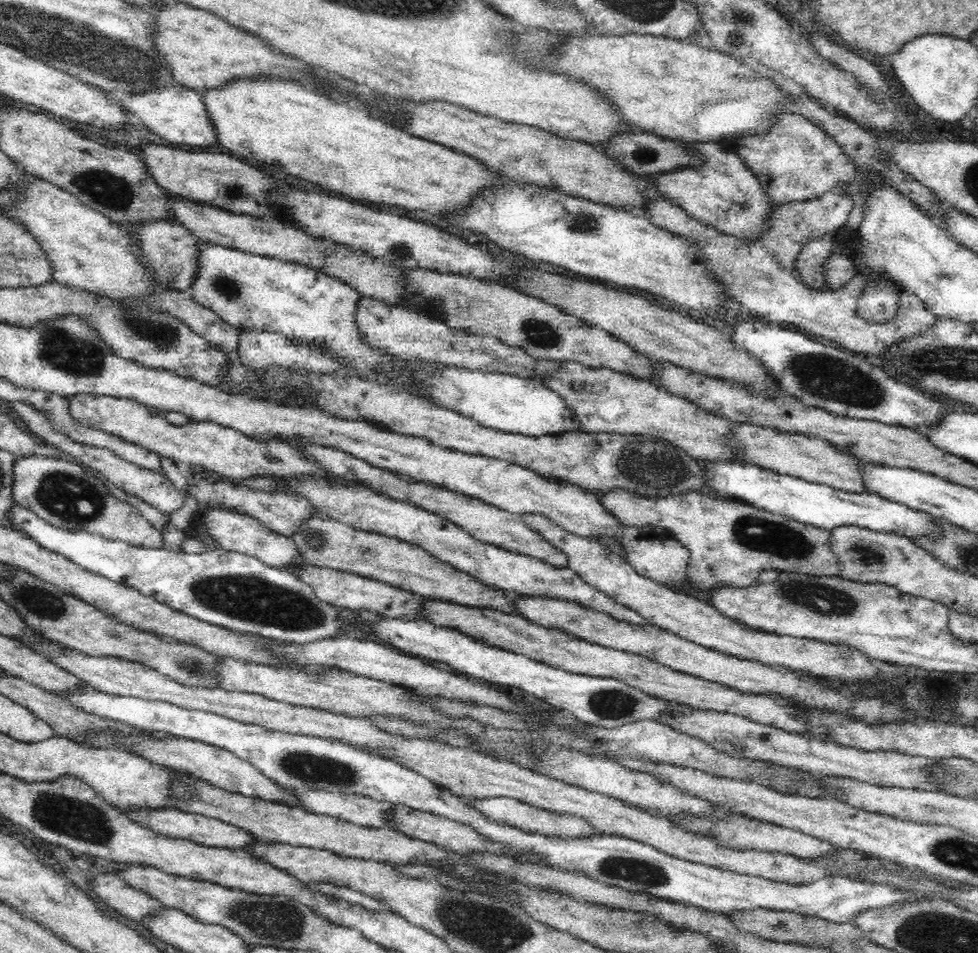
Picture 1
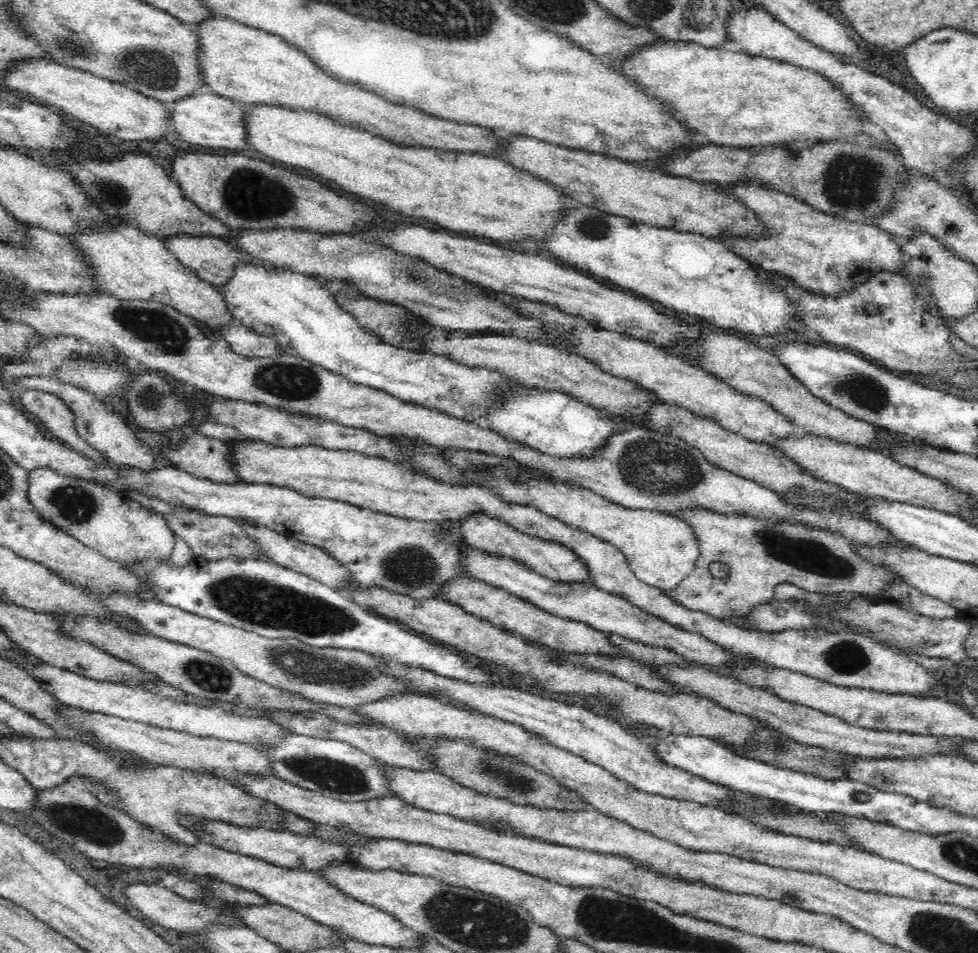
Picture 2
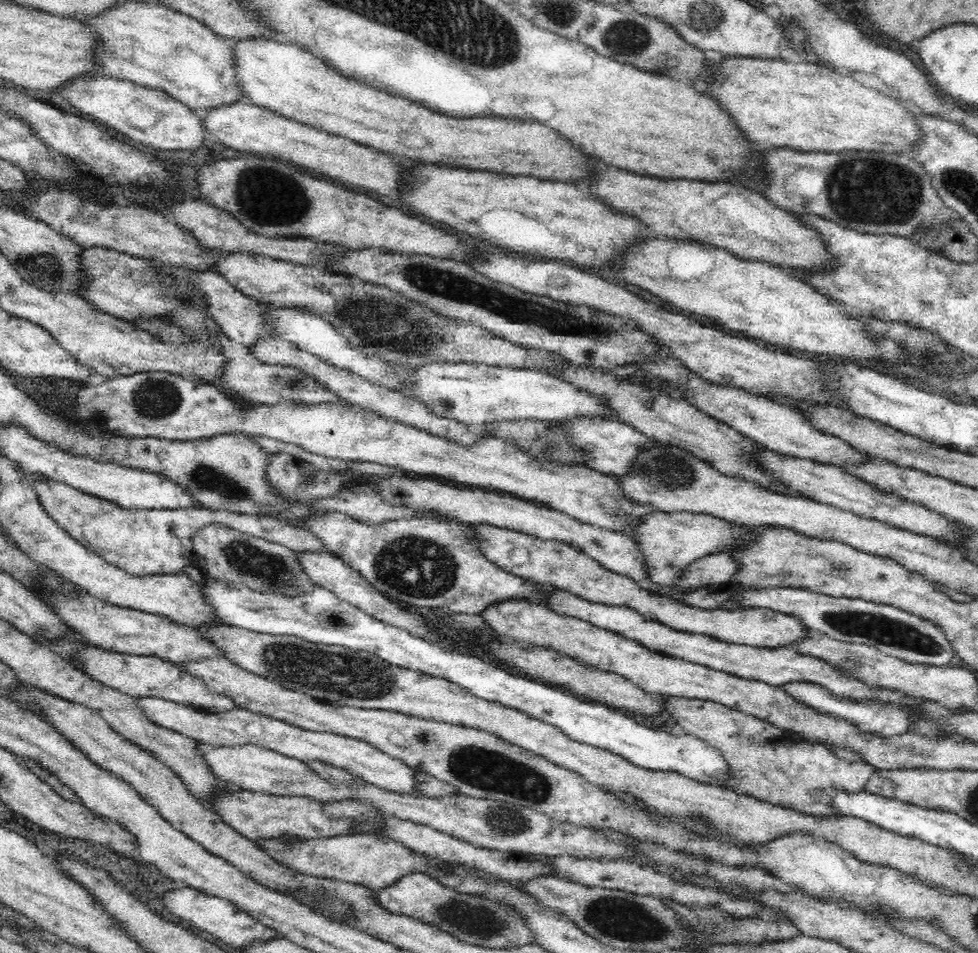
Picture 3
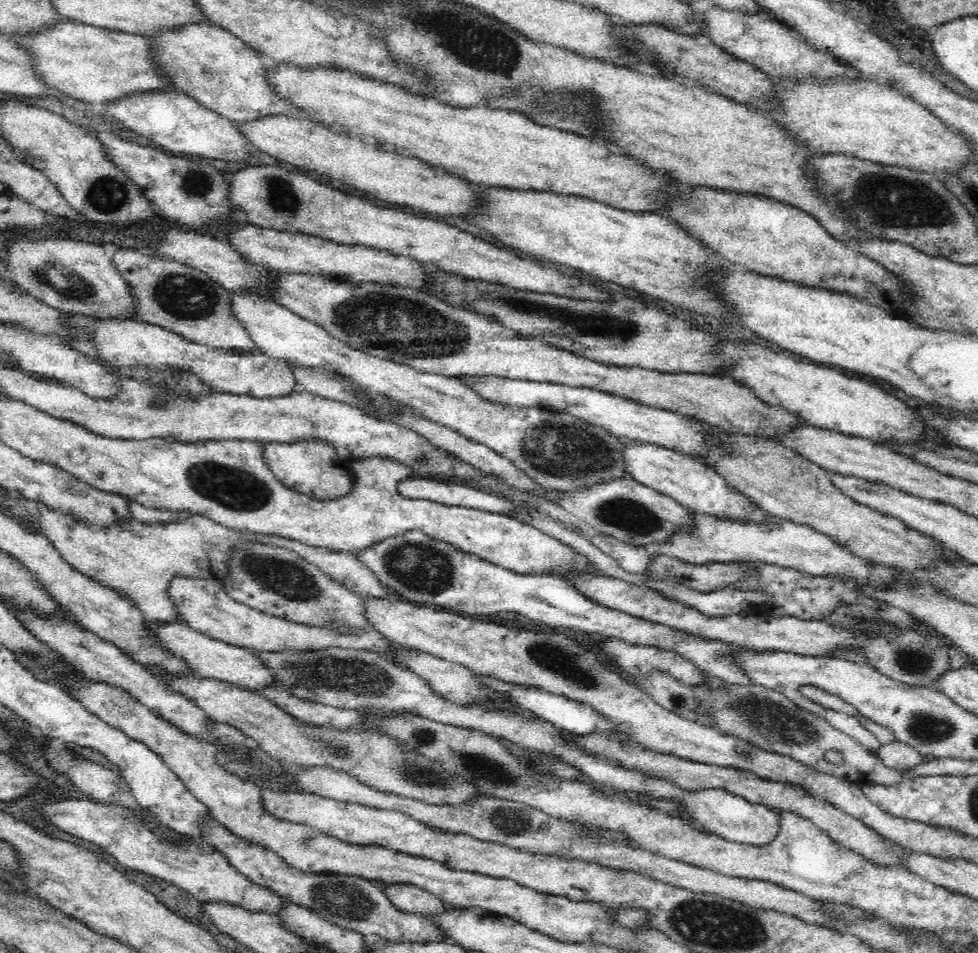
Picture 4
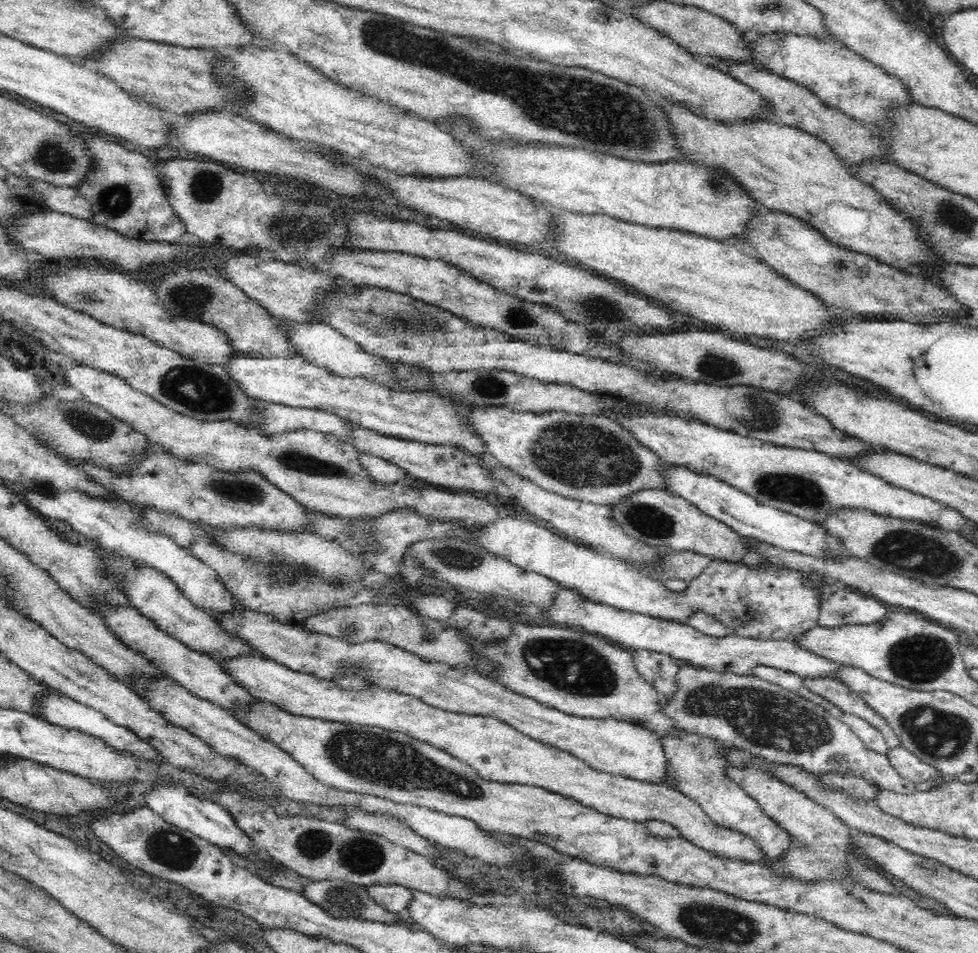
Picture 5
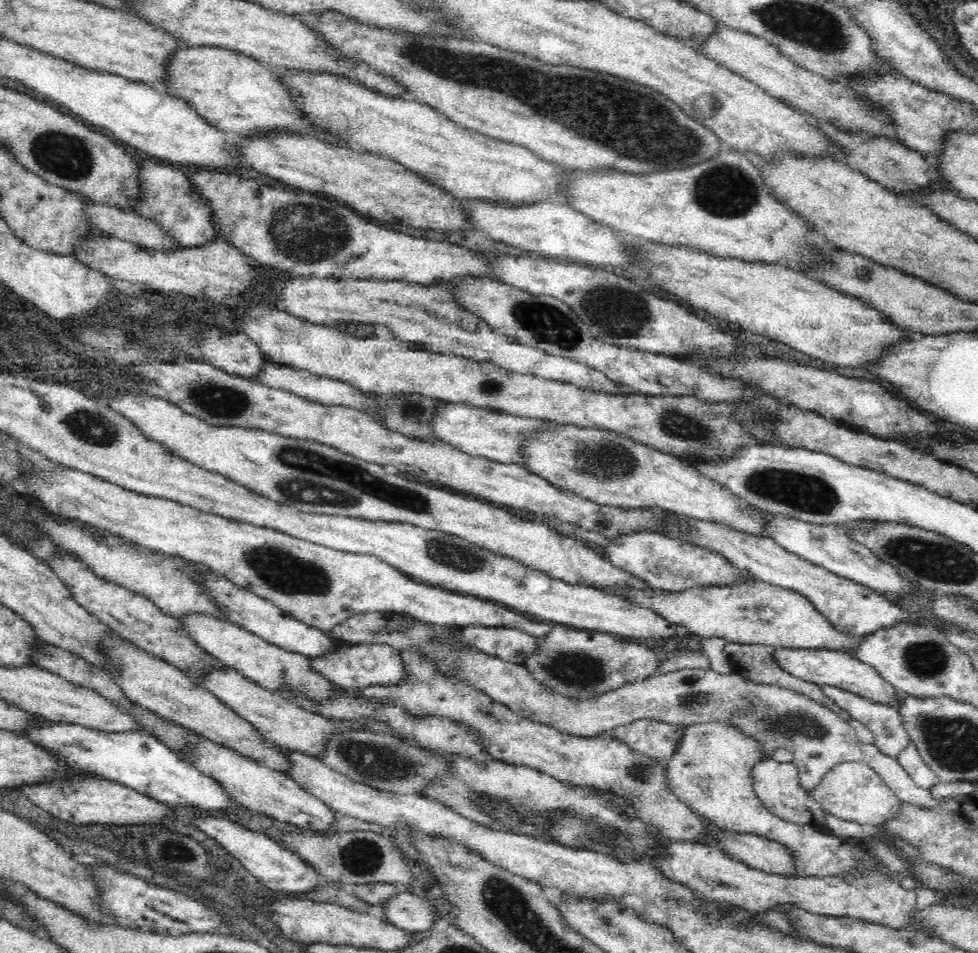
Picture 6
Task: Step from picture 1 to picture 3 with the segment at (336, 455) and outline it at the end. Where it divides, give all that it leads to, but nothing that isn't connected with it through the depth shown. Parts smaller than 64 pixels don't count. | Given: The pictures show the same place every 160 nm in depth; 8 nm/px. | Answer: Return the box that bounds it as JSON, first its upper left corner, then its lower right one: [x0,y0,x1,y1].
[478,523,811,649]

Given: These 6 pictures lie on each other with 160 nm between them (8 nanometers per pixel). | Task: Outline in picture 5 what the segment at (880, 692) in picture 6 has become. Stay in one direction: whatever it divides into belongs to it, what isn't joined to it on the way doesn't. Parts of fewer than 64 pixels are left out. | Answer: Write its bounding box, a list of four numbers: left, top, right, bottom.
[542,589,849,681]

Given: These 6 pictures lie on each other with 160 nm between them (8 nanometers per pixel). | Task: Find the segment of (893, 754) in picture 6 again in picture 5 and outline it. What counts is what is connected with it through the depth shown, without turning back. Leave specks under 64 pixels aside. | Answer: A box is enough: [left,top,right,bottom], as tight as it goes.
[805,678,901,751]

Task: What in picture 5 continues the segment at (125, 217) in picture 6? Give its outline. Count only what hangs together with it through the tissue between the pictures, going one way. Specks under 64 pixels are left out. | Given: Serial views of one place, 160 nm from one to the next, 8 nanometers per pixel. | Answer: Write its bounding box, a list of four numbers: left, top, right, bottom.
[30,179,95,222]

